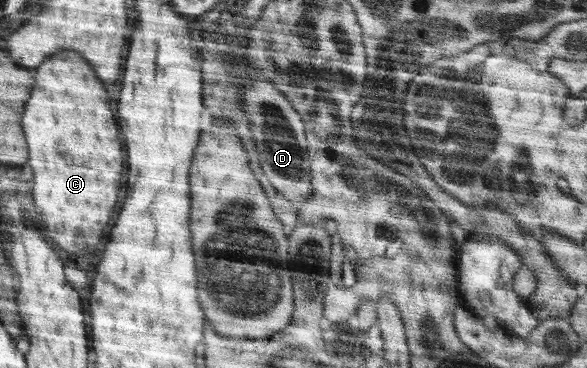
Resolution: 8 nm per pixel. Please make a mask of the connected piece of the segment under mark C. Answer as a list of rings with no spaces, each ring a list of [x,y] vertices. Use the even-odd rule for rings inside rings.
[[[73,51],[57,53],[53,61],[37,69],[37,89],[33,91],[33,101],[29,101],[29,109],[25,113],[25,131],[29,133],[31,147],[29,165],[37,173],[35,199],[49,223],[51,235],[61,247],[65,247],[65,251],[75,253],[77,257],[83,257],[85,253],[91,255],[103,237],[103,229],[107,227],[119,181],[123,177],[123,147],[103,83],[81,55]]]

